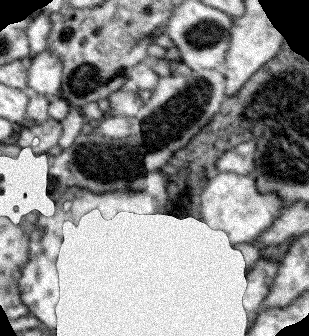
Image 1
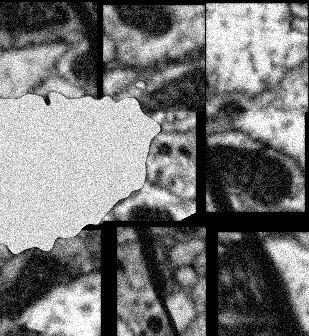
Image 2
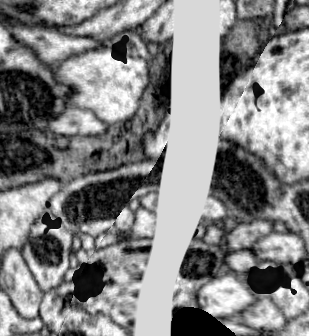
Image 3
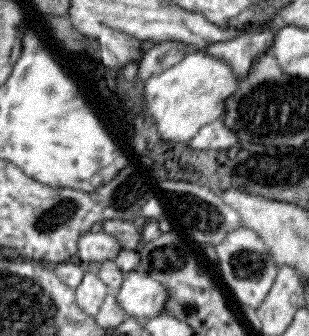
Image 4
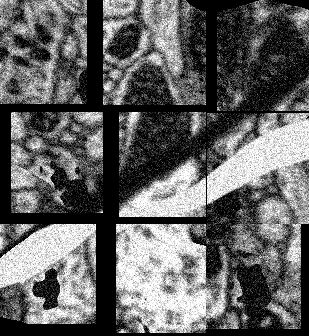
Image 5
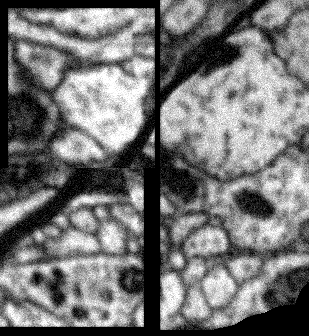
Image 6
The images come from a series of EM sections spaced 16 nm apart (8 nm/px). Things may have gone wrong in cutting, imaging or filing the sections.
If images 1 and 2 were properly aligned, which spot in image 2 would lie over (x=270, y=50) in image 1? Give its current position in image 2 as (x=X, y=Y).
(x=0, y=59)

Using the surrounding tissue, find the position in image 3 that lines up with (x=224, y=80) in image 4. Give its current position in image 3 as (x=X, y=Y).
(x=68, y=71)

